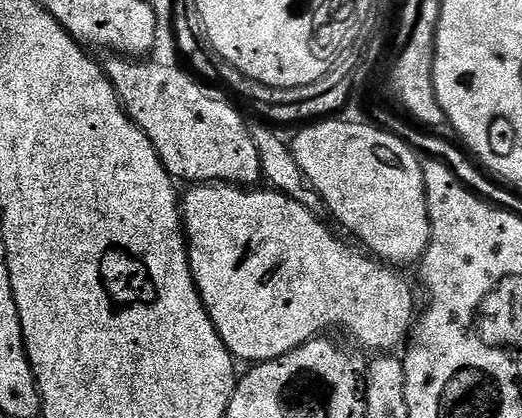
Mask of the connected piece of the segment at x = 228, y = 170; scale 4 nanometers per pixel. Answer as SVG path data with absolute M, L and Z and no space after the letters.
M131 56L108 58L111 59L105 62L107 79L113 84L116 96L123 103L127 115L139 125L141 132L149 136L157 156L172 178L186 184L225 182L240 188L254 187L258 183L255 181L263 178L261 156L257 156L257 144L253 144L248 123L243 123L242 116L229 103L214 98L203 87L202 81L196 80L186 69L183 71L175 66L162 66L159 62L147 63L147 60L136 60Z

